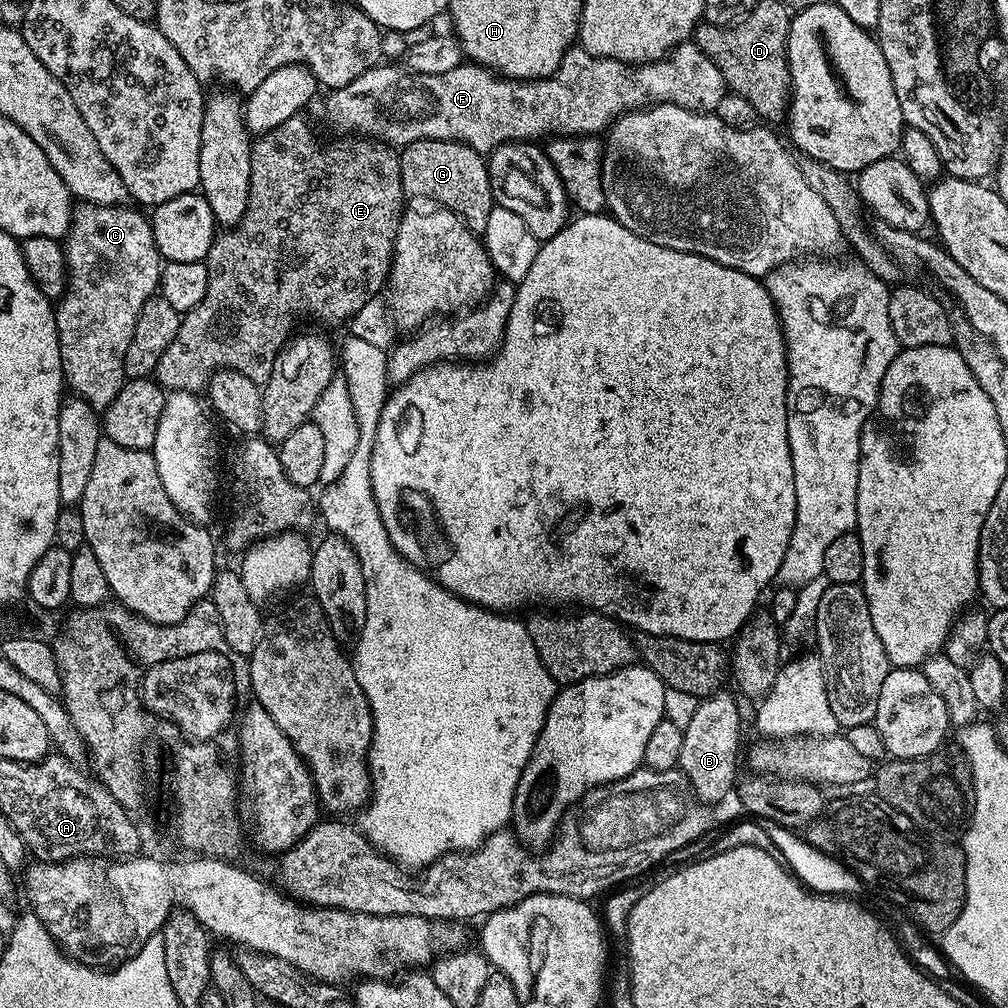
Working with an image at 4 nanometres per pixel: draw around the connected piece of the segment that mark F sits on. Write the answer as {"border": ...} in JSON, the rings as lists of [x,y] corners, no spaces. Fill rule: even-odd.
{"border":[[[694,42],[680,44],[677,48],[672,49],[667,56],[663,56],[660,60],[655,60],[649,64],[627,64],[626,62],[618,62],[617,60],[590,54],[585,48],[573,46],[568,49],[568,52],[562,58],[562,62],[558,66],[558,70],[555,74],[542,78],[541,80],[510,80],[507,76],[493,72],[491,68],[483,68],[481,64],[475,62],[462,63],[454,70],[446,70],[446,74],[418,74],[417,72],[409,71],[408,68],[404,66],[395,68],[392,64],[395,63],[381,63],[375,68],[366,70],[366,74],[354,78],[354,82],[350,82],[345,88],[333,88],[327,93],[328,97],[324,100],[324,112],[328,115],[329,122],[332,123],[338,131],[348,132],[344,134],[356,133],[361,137],[371,138],[393,146],[413,144],[419,140],[457,140],[466,146],[470,146],[475,152],[489,154],[503,144],[512,141],[540,142],[545,138],[555,138],[558,136],[596,136],[611,128],[612,125],[615,124],[616,119],[624,115],[625,112],[634,112],[637,108],[651,108],[653,104],[673,104],[674,106],[682,106],[691,112],[706,112],[712,114],[715,113],[718,102],[722,102],[726,91],[726,85],[722,78],[722,70],[718,70],[718,66],[714,66],[714,62],[710,62],[710,58],[706,58],[704,51]]]}

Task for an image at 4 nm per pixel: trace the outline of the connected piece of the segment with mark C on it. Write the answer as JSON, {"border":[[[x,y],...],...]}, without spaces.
{"border":[[[77,203],[72,210],[72,224],[68,227],[68,235],[63,237],[64,257],[68,263],[68,287],[64,289],[64,295],[60,297],[55,305],[56,329],[58,330],[58,346],[62,354],[62,370],[64,371],[65,385],[72,388],[71,395],[73,397],[85,400],[91,408],[103,410],[107,408],[110,402],[114,402],[114,398],[118,394],[118,390],[122,390],[122,386],[126,382],[124,374],[124,363],[126,362],[126,350],[130,346],[130,338],[134,338],[134,322],[138,322],[138,314],[142,314],[142,306],[146,306],[146,302],[152,296],[157,295],[160,286],[160,270],[162,267],[162,257],[160,251],[156,248],[154,242],[154,234],[152,233],[152,225],[149,217],[144,216],[135,207],[117,206],[98,206],[97,204]]]}

